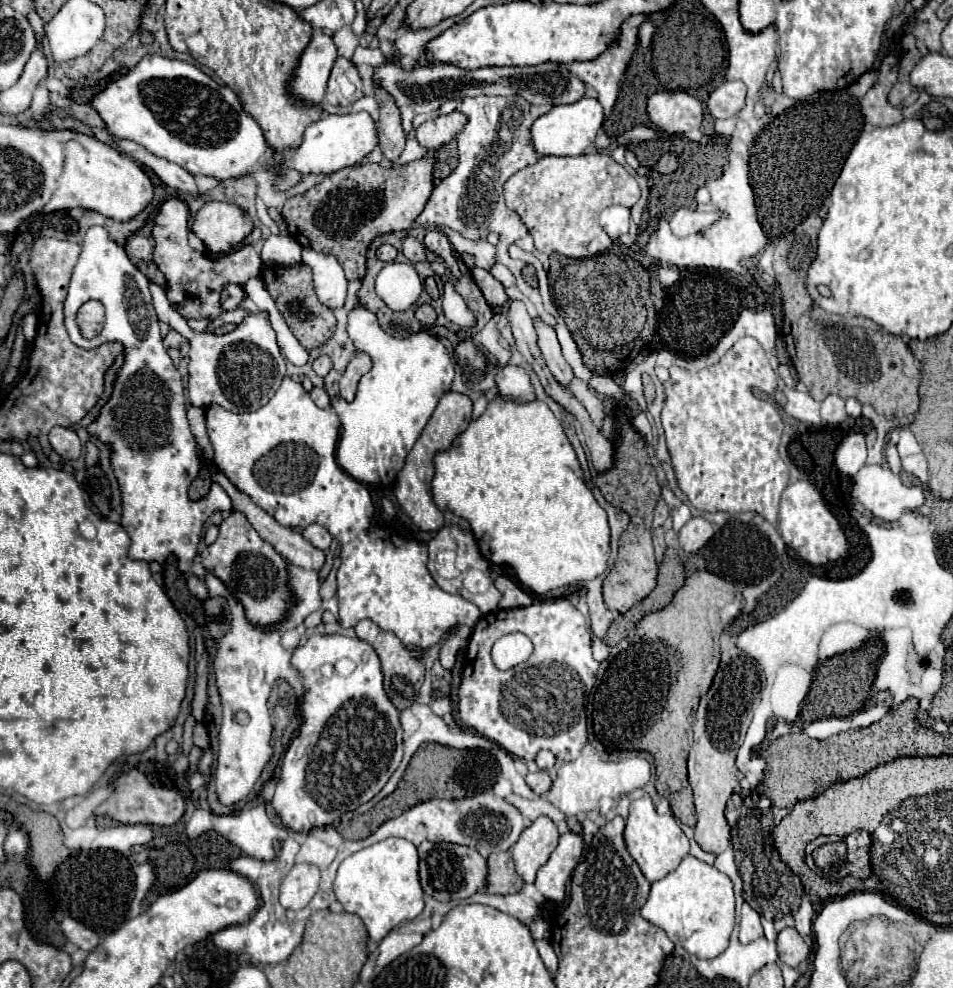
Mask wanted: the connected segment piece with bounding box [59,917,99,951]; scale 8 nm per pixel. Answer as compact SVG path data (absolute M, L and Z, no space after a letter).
M63 917L61 923L59 923L61 931L65 933L65 937L77 945L79 949L85 949L85 951L93 951L99 943L99 935L87 927L83 927L79 921L71 919L71 917Z

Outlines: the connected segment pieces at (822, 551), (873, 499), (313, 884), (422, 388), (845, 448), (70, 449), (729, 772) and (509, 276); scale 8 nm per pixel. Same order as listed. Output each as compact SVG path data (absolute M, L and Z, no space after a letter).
M795 481L783 491L781 507L779 507L779 533L787 543L787 547L797 551L801 559L813 565L825 565L843 559L849 549L847 537L839 521L829 511L820 491L809 481Z
M865 465L855 477L851 485L851 495L873 515L885 519L885 521L897 521L903 511L907 509L919 509L925 503L923 491L919 487L905 487L901 477L891 473L891 469L885 469L881 465Z
M297 863L281 883L281 905L293 911L303 909L319 889L321 871L311 863Z
M349 313L347 333L359 351L371 355L373 369L361 377L357 395L351 403L341 399L339 395L331 399L331 405L337 411L341 425L343 425L343 433L341 433L339 449L337 449L337 461L357 481L371 483L371 485L377 485L377 483L391 485L397 477L397 471L405 463L405 455L411 451L413 443L419 439L423 427L427 425L431 413L435 411L441 395L445 391L449 391L449 387L451 387L453 357L445 349L445 345L437 337L431 337L429 333L415 333L415 335L407 335L407 337L393 337L393 335L385 333L379 327L377 317L355 319L355 315Z
M863 433L847 435L835 451L835 465L841 473L853 477L867 461L867 447Z
M53 427L49 431L49 441L63 459L77 459L81 455L81 441L73 429Z
M731 635L721 637L721 665L709 691L701 697L695 721L695 743L691 745L687 759L688 783L695 793L697 827L695 841L703 851L721 853L731 845L731 828L723 815L727 799L741 781L741 771L735 765L739 749L739 725L741 715L755 703L761 691L761 667L743 653Z
M499 263L491 269L491 273L505 285L505 287L513 287L515 285L515 277L513 277L513 273L507 269L507 267L501 267Z

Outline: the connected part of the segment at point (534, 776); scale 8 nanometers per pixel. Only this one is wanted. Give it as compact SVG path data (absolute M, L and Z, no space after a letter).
M547 771L527 773L525 781L527 781L527 785L529 785L537 795L545 795L545 793L551 789L551 777L547 775Z

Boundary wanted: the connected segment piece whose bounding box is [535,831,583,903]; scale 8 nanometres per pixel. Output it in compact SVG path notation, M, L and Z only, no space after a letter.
M567 831L559 837L557 849L551 853L549 861L537 871L537 889L551 901L561 903L567 893L569 877L579 863L583 853L583 835Z

